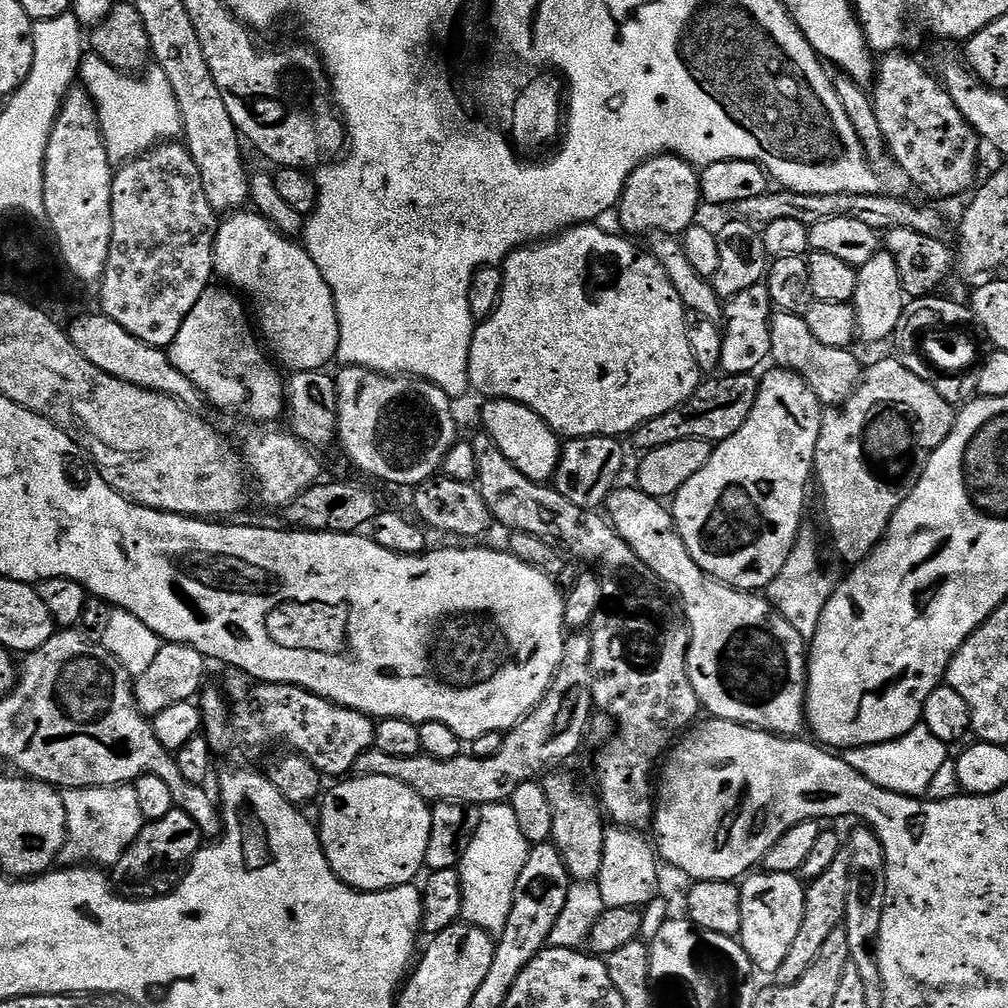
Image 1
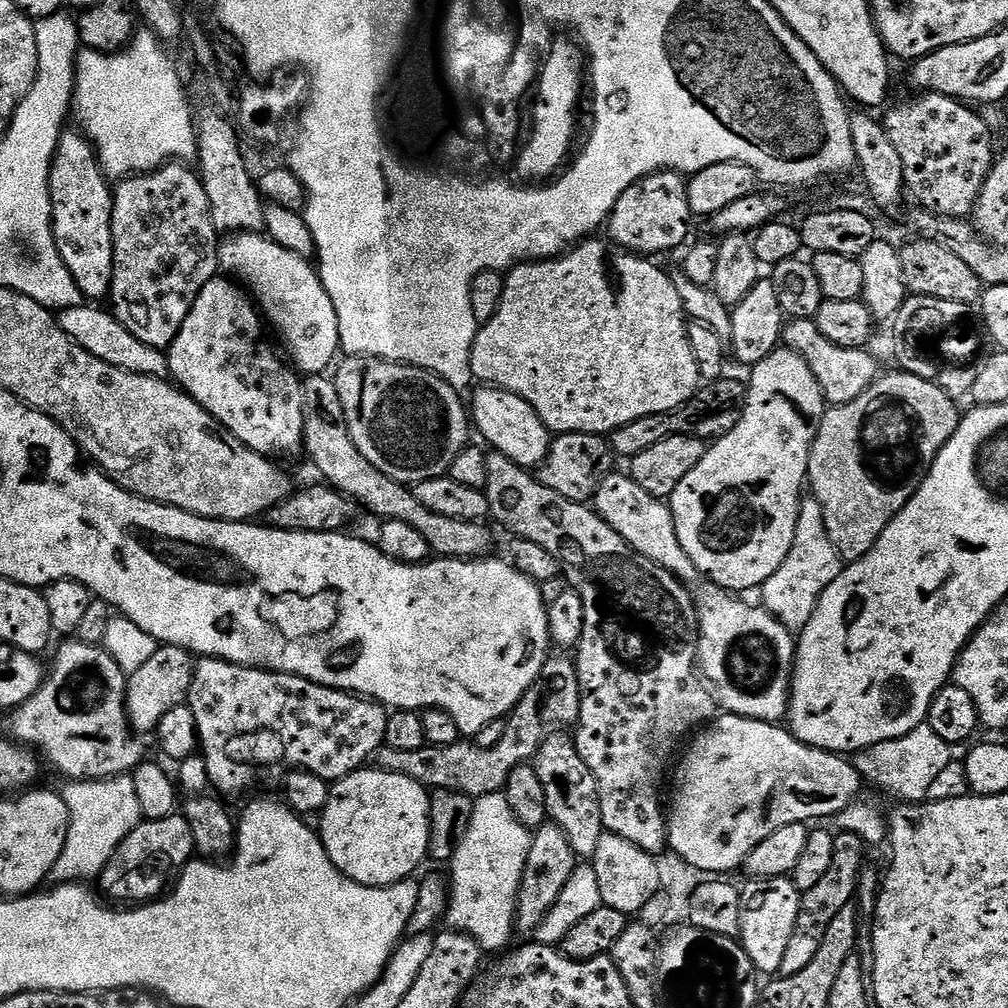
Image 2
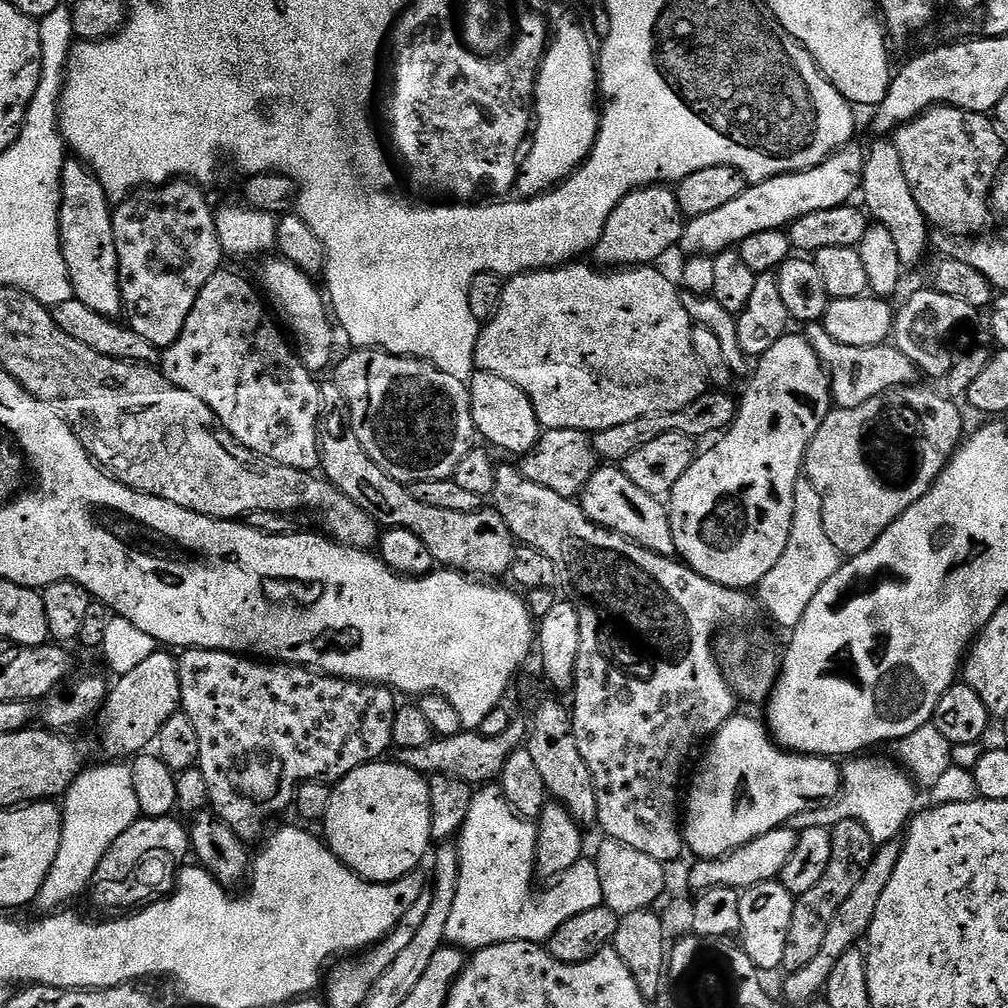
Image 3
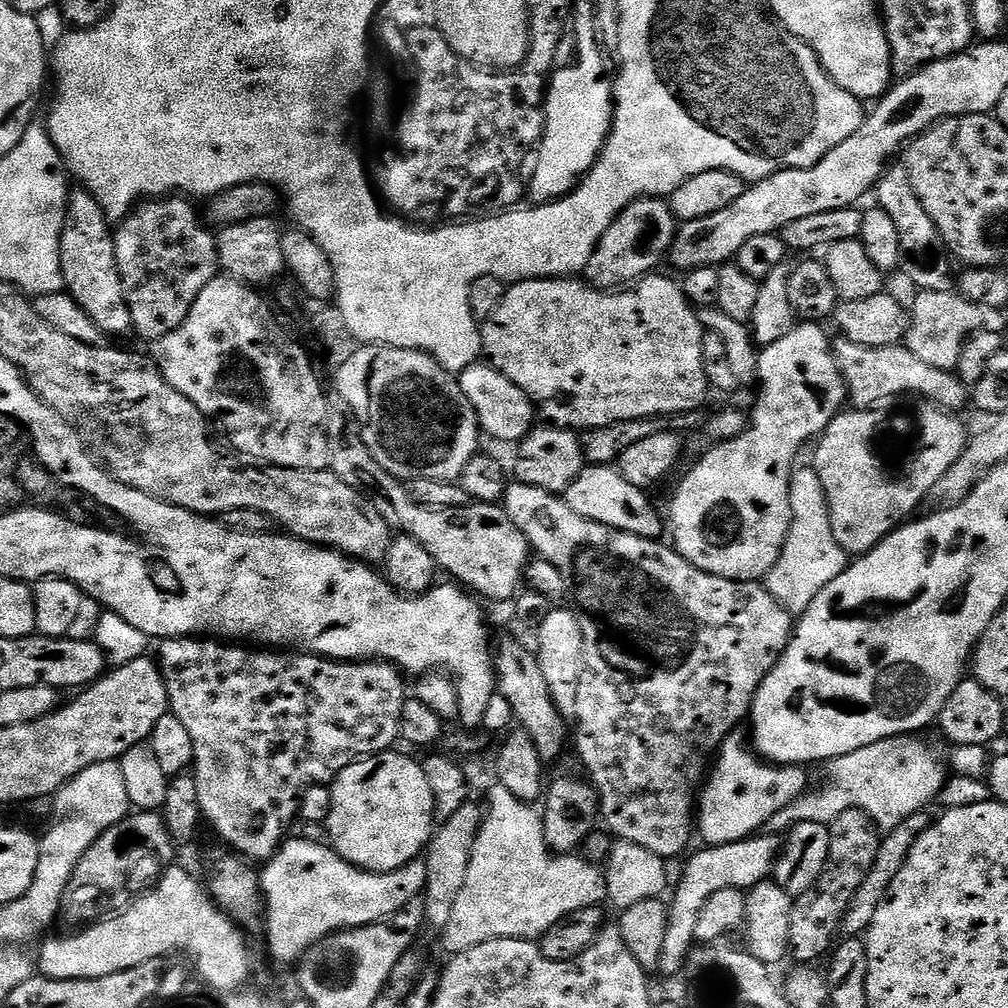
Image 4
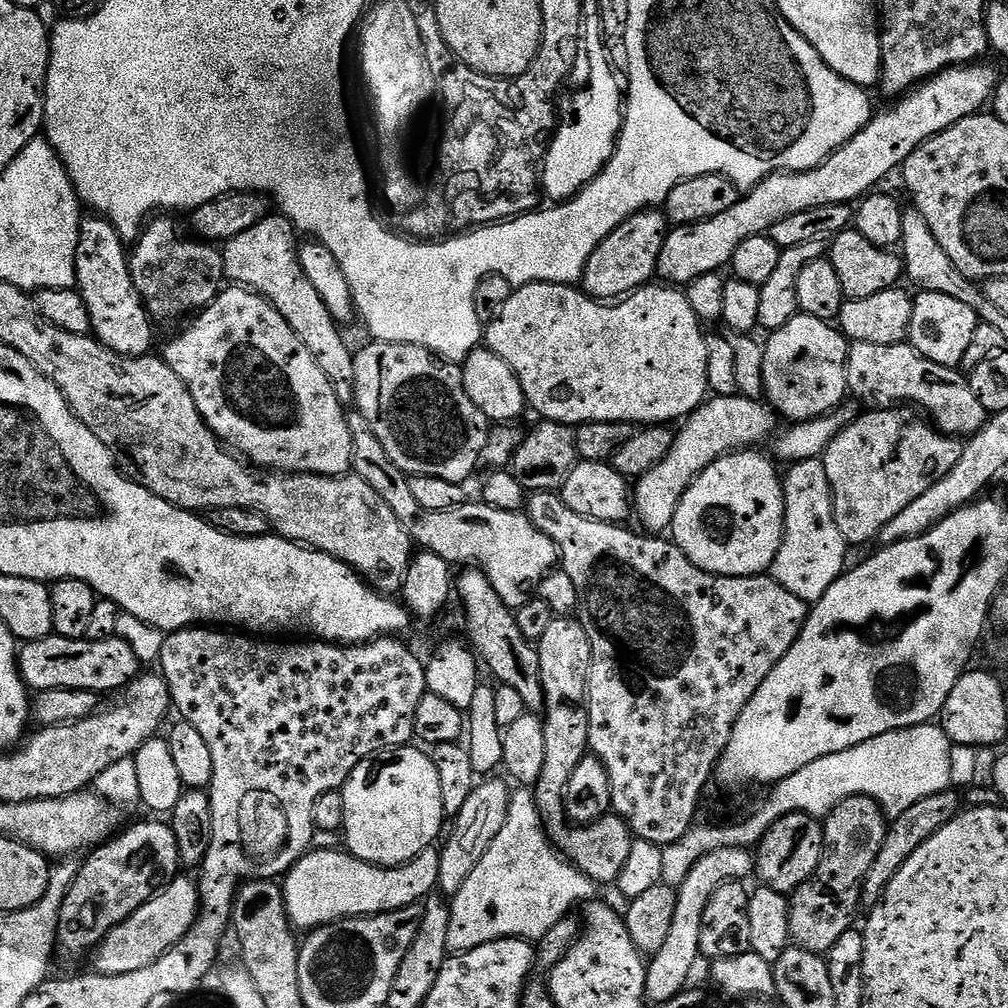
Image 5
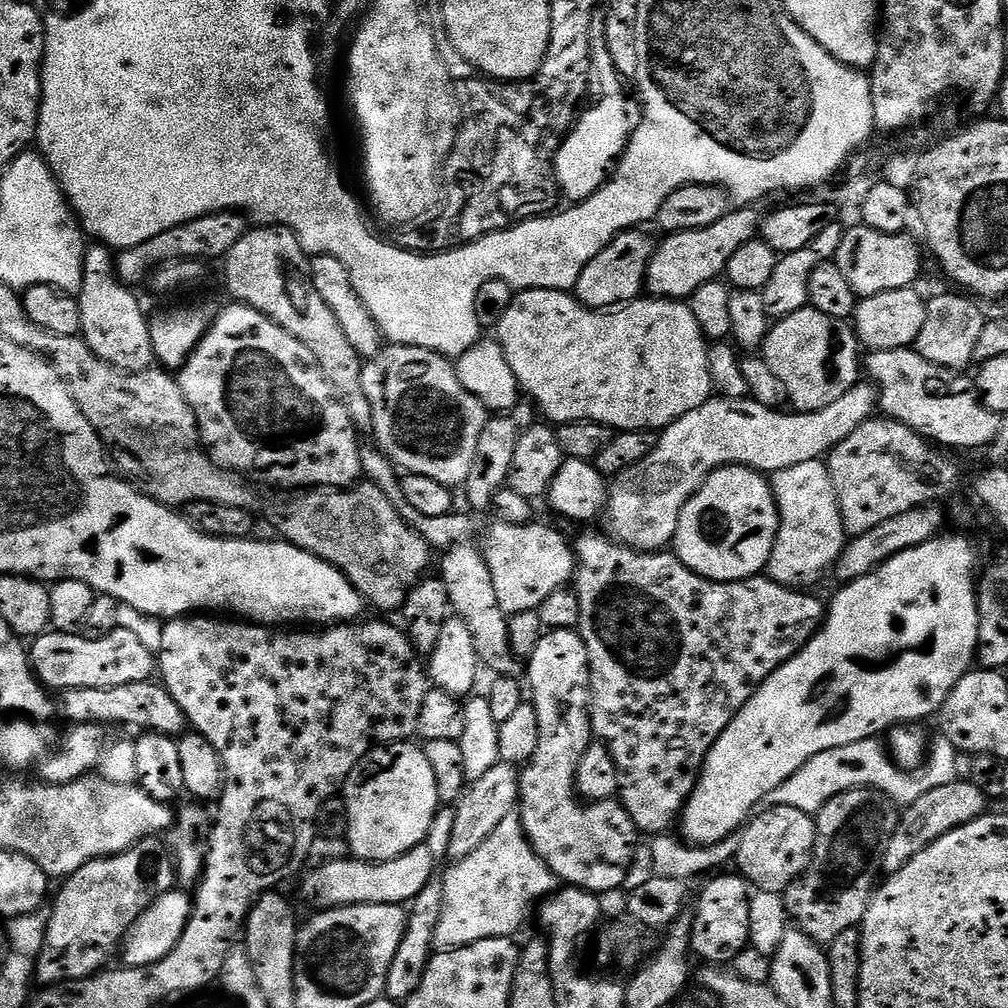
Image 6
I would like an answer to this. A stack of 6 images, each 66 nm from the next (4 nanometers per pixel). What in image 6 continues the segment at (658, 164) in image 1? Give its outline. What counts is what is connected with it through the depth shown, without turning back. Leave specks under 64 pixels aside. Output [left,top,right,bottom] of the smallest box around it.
[574,230,654,310]

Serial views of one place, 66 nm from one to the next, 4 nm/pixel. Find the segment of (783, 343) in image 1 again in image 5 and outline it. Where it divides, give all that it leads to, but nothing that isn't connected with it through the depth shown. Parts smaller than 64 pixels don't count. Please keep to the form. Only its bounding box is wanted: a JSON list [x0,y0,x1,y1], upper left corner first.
[848,342,990,438]

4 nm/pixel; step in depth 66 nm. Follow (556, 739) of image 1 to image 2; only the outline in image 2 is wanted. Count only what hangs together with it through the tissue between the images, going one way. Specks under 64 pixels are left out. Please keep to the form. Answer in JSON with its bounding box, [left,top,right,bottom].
[375,655,582,798]

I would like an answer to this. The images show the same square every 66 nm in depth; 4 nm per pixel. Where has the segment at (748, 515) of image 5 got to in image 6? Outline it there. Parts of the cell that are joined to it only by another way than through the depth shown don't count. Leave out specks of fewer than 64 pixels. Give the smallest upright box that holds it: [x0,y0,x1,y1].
[674,464,780,584]

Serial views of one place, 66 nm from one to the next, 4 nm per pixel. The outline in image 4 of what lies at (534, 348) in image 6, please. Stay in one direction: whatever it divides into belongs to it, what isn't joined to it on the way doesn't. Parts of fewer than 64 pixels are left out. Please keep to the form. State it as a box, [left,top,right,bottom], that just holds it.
[480,274,710,430]

